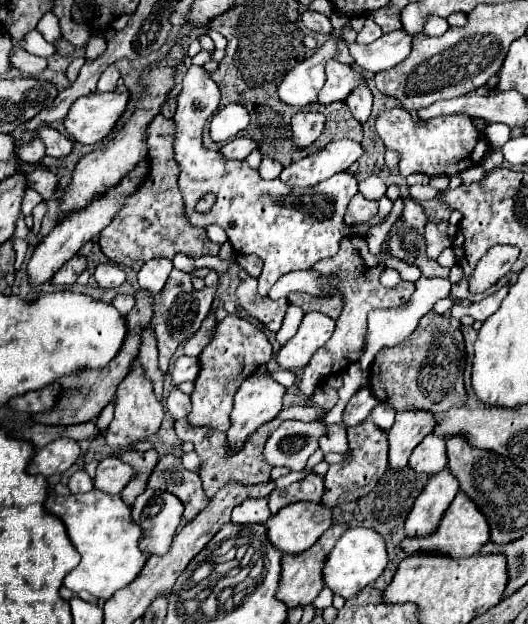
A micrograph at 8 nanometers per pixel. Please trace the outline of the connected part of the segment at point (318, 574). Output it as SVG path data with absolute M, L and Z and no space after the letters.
M335 522L309 550L301 552L301 554L285 554L283 556L283 572L281 572L281 586L279 586L277 598L281 602L285 602L287 608L311 604L319 596L319 592L325 588L323 564L327 560L327 554L331 552L331 548L337 544L337 540L343 536L345 530L349 530L349 526L345 522Z

